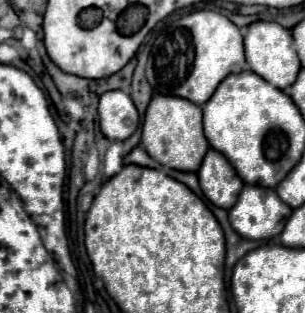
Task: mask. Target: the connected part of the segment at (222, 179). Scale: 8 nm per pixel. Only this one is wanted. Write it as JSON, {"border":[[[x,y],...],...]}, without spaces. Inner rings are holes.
{"border":[[[215,149],[207,151],[197,175],[199,175],[199,185],[203,195],[213,205],[227,211],[235,205],[235,199],[243,189],[243,181],[237,177],[235,169],[219,151]]]}

